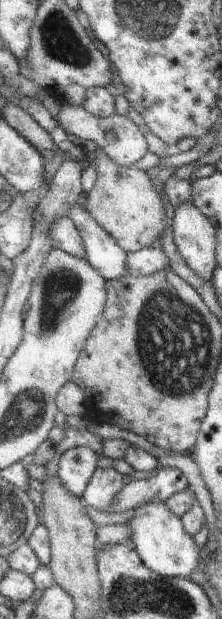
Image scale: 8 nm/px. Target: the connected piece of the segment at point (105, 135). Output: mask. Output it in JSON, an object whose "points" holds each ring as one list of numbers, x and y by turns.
{"points":[[63,104,57,122,67,133,96,143,116,165,124,168,130,168,130,165,140,161,148,152,148,145,142,131,126,115,116,113,105,118,99,118,90,115,83,106]]}

